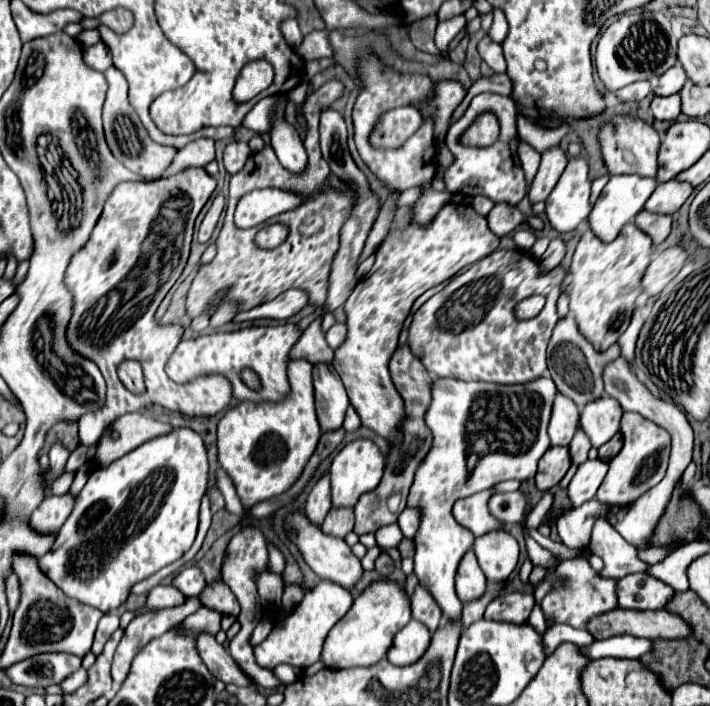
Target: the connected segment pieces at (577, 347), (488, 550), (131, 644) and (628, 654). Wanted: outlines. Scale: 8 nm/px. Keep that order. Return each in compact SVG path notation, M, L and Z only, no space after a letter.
M565 316L555 324L555 330L549 340L547 348L547 366L551 372L553 382L557 384L557 390L565 396L569 396L577 406L585 406L597 398L603 396L603 368L609 360L619 358L619 344L613 344L607 352L595 352L595 348L581 336L573 316Z
M505 530L489 532L485 536L479 536L475 540L473 550L475 550L479 566L485 572L489 582L505 580L517 566L519 544Z
M187 598L185 604L165 610L155 610L145 616L135 616L129 626L125 628L125 634L117 646L115 658L113 658L113 680L117 684L123 684L123 680L129 674L133 658L157 636L171 630L175 624L185 620L189 614L193 614L197 608L201 608L199 598Z
M613 636L607 640L597 640L589 646L581 646L579 652L587 656L589 660L597 658L641 658L643 654L651 652L651 640L645 638L635 638L635 636Z

